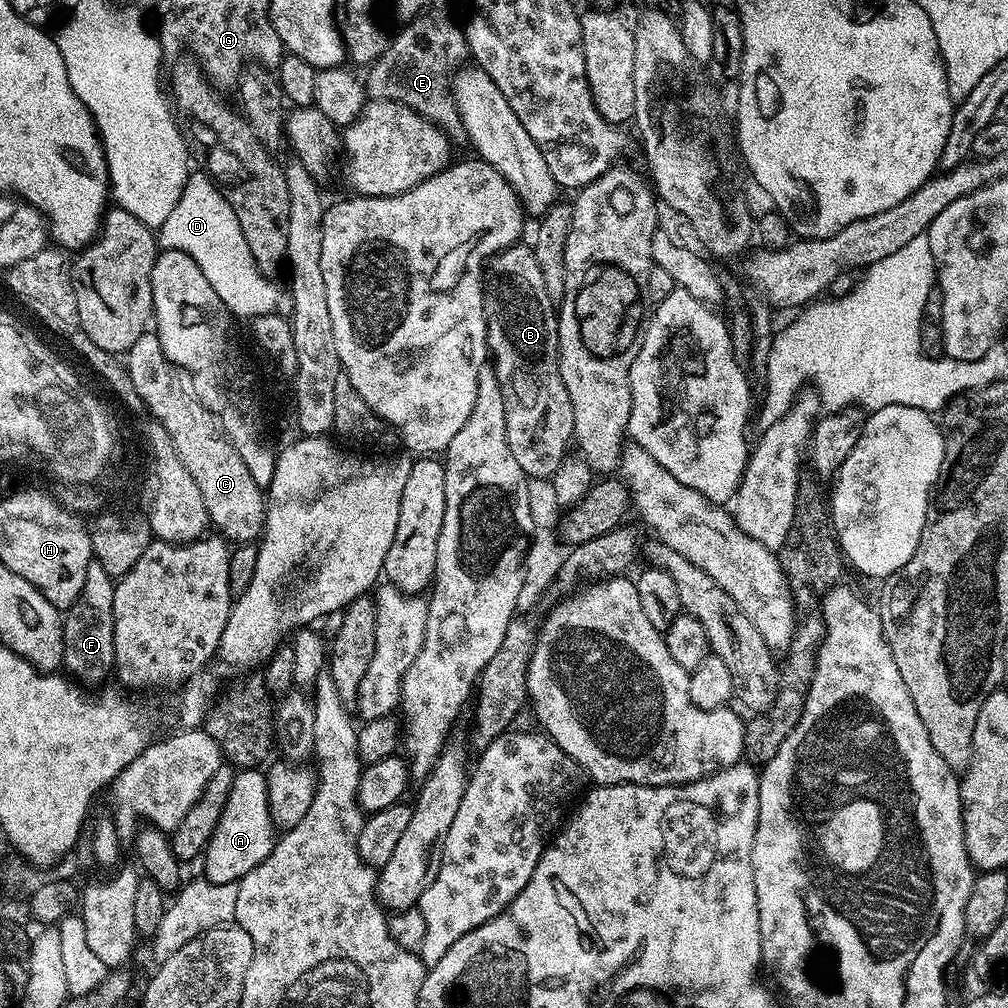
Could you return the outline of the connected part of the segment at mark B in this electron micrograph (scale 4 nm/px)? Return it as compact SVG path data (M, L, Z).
M524 242L511 244L509 248L502 249L488 261L484 283L484 313L486 313L486 326L488 327L488 351L492 369L496 371L498 386L502 386L502 398L506 402L506 438L510 442L510 451L513 452L518 466L522 466L522 470L533 481L547 481L562 466L565 456L569 455L570 445L574 440L572 434L574 430L574 410L570 406L570 394L566 394L566 386L562 382L562 374L560 373L560 347L558 346L558 326L556 325L558 308L550 298L550 294L546 294L546 282L542 282L542 270L538 270L538 258L535 251L529 245L527 248Z

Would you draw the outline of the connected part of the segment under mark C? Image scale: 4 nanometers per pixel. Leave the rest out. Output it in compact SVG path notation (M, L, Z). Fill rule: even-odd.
M155 331L145 332L126 354L126 371L130 382L134 382L134 390L144 400L144 408L149 412L155 423L162 425L166 434L170 434L170 442L174 442L174 450L178 450L178 458L182 458L182 466L190 470L190 478L198 482L198 490L202 490L202 502L206 502L208 523L219 535L233 545L250 544L259 541L264 530L264 509L266 507L266 492L254 482L246 462L238 454L225 431L220 426L215 414L198 398L192 385L192 375L185 368L180 368L162 350L162 342Z

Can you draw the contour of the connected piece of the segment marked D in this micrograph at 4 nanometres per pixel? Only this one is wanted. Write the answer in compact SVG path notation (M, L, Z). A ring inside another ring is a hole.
M193 171L184 183L182 198L178 198L170 218L158 229L158 244L161 249L173 248L190 254L233 317L251 318L277 311L280 296L268 281L271 279L254 262L254 254L246 246L246 234L238 226L238 214L234 214L212 177L203 171Z

